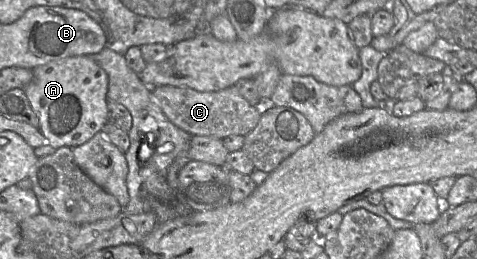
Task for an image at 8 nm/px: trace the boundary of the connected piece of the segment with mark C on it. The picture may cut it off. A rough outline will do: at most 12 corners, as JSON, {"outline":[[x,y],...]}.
{"outline":[[235,86],[150,87],[167,118],[192,136],[245,136],[258,124]]}

